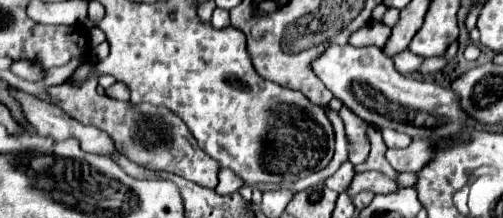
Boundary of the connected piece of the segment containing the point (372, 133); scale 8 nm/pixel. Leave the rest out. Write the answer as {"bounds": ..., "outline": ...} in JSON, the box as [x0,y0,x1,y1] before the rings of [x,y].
{"bounds":[356,125,398,179],"outline":[[[368,125],[368,139],[370,139],[370,145],[372,145],[370,155],[368,155],[368,161],[366,161],[364,165],[358,165],[358,167],[356,167],[356,171],[376,169],[376,171],[380,171],[380,173],[384,173],[384,175],[388,175],[388,177],[396,179],[396,177],[398,177],[398,173],[390,167],[390,163],[388,163],[388,161],[386,161],[386,157],[384,157],[386,145],[384,145],[384,139],[382,139],[380,129],[376,129],[376,127]]]}

